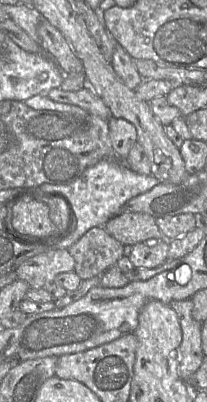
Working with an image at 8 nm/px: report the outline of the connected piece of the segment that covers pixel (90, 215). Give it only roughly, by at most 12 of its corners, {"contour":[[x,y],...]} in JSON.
{"contour":[[116,159],[87,168],[69,184],[40,190],[67,197],[76,215],[72,241],[104,226],[153,175]]}

